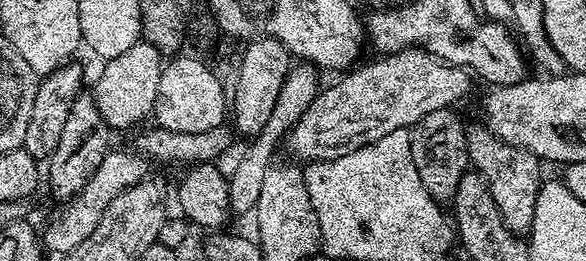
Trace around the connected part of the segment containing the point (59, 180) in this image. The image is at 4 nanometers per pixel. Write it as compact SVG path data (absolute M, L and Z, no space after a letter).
M83 93L72 101L72 109L68 113L68 121L64 121L64 129L60 132L60 145L51 153L50 191L61 201L69 201L84 189L84 185L100 169L100 161L104 161L106 152L111 146L112 128L100 117L100 109L96 105L93 94Z

